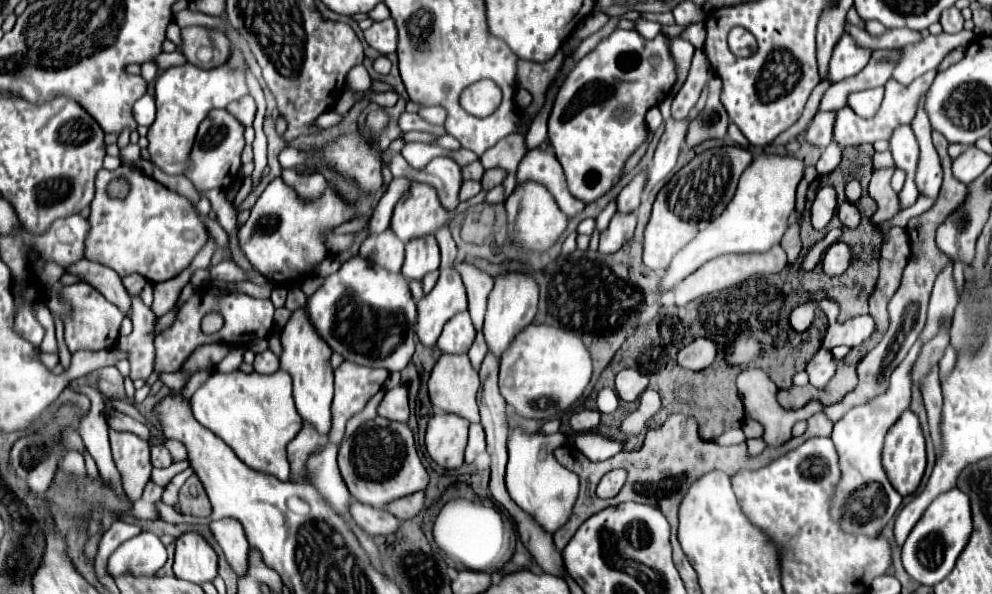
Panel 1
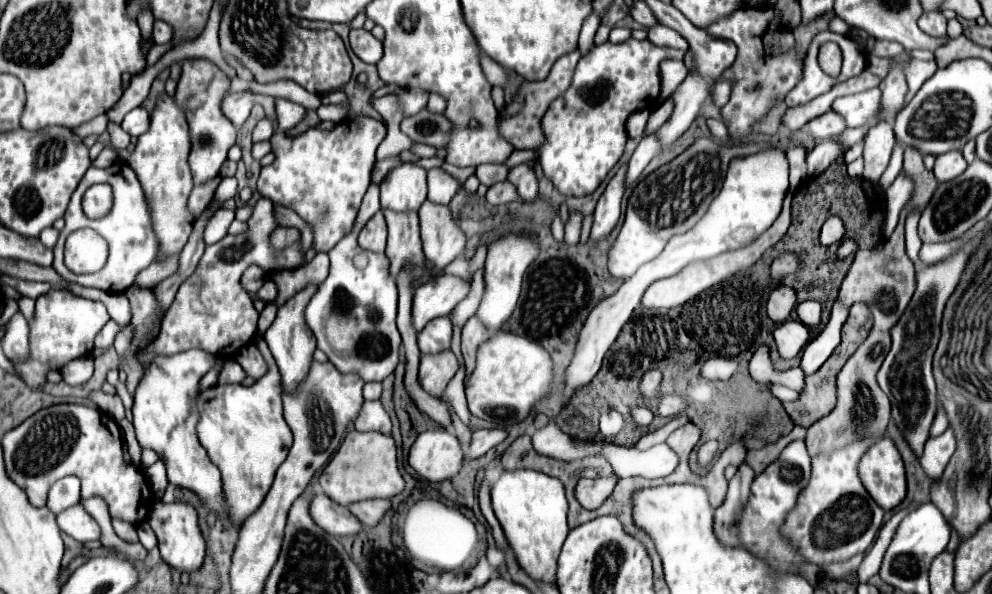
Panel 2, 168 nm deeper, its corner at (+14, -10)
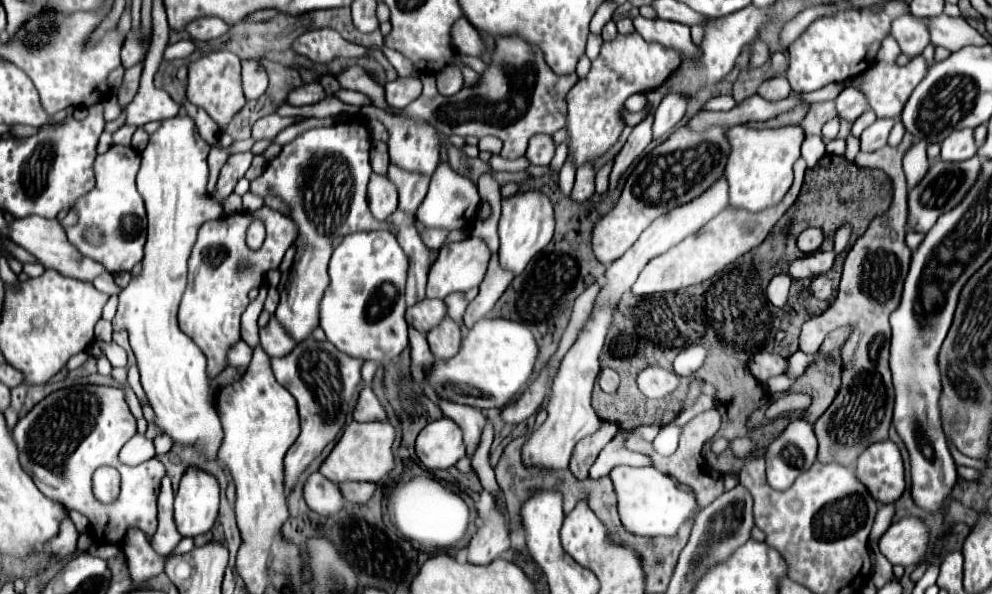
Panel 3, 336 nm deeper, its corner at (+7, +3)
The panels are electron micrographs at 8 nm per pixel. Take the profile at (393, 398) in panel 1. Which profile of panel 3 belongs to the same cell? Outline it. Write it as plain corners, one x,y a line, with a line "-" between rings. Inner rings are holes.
363,387
357,399
357,405
353,409
353,419
355,421
383,421
387,415
381,407
381,403
377,401
375,393
371,391
371,387

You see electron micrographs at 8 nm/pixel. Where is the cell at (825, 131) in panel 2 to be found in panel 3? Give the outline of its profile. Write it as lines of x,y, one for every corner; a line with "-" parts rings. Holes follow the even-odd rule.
847,87
839,93
839,97
835,99
837,103
837,111
839,111
839,117
847,119
847,121
855,121
861,113
865,113
869,109
869,103
867,103
867,97
855,89
855,87

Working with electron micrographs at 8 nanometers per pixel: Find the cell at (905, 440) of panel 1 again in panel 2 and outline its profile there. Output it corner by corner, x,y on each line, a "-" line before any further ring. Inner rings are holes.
878,438
862,456
858,472
870,496
884,510
896,508
906,498
906,468
892,438

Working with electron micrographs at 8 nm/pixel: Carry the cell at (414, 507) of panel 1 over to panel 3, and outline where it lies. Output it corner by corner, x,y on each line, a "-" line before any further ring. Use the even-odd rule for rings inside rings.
339,483
339,491
345,501
367,503
375,491
375,483

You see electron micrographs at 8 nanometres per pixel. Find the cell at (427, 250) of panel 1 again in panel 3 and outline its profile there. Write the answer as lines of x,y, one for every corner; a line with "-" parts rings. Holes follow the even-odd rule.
389,163
387,175
399,191
399,209
403,209
407,213
415,213
417,207
421,205
423,197
427,195
429,177
415,175
415,171
399,171
399,167
395,167
393,163

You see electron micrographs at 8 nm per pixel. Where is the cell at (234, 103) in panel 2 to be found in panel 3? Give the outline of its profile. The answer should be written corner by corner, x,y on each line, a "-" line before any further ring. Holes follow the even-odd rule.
243,59
243,93
247,99
257,99
267,89
267,71
257,59

